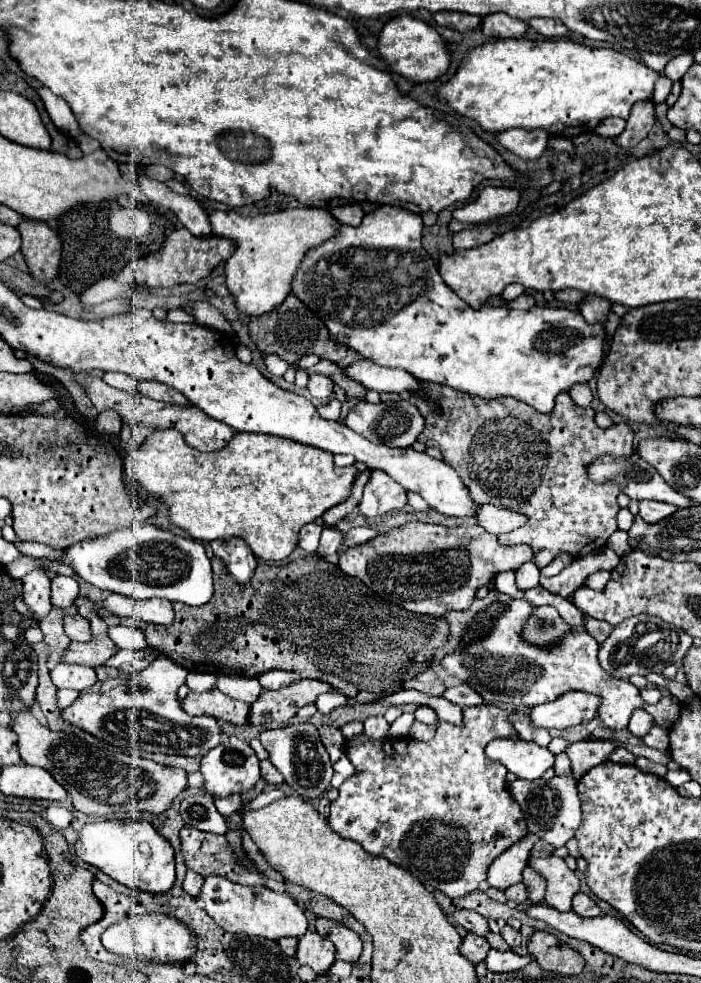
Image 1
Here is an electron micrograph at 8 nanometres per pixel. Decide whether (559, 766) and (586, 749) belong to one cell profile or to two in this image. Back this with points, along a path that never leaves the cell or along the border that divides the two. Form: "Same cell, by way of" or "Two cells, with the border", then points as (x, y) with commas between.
Two cells, with the border (564, 753), (566, 753), (568, 755), (568, 758), (570, 758), (571, 760), (573, 777)

